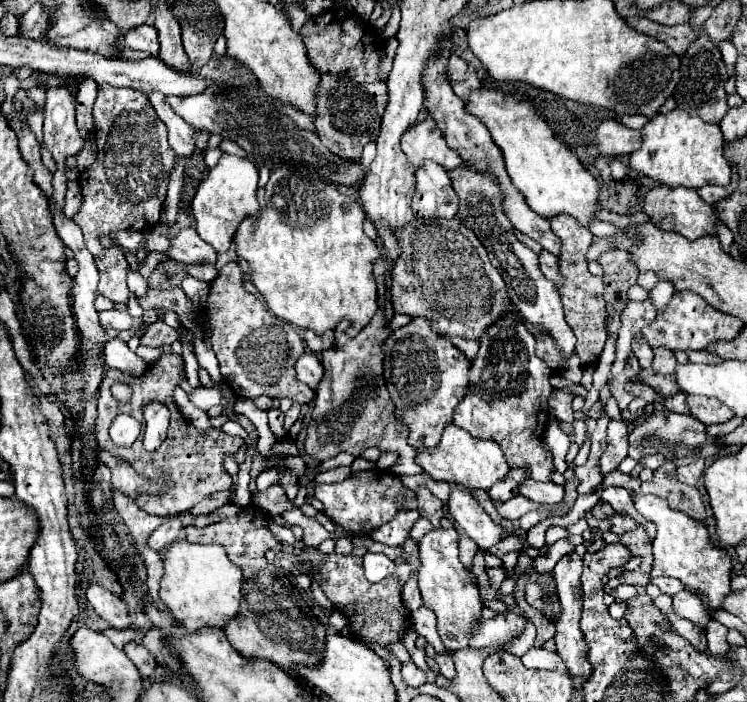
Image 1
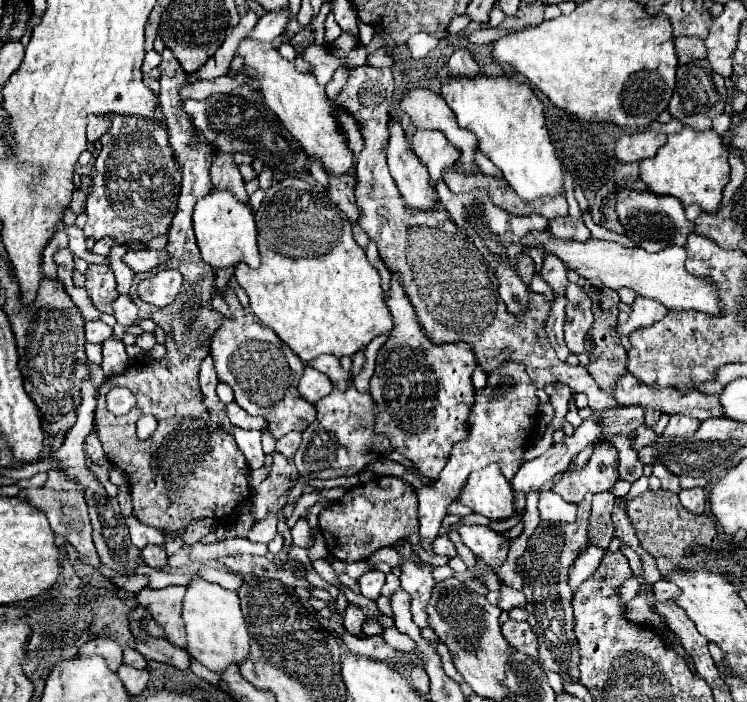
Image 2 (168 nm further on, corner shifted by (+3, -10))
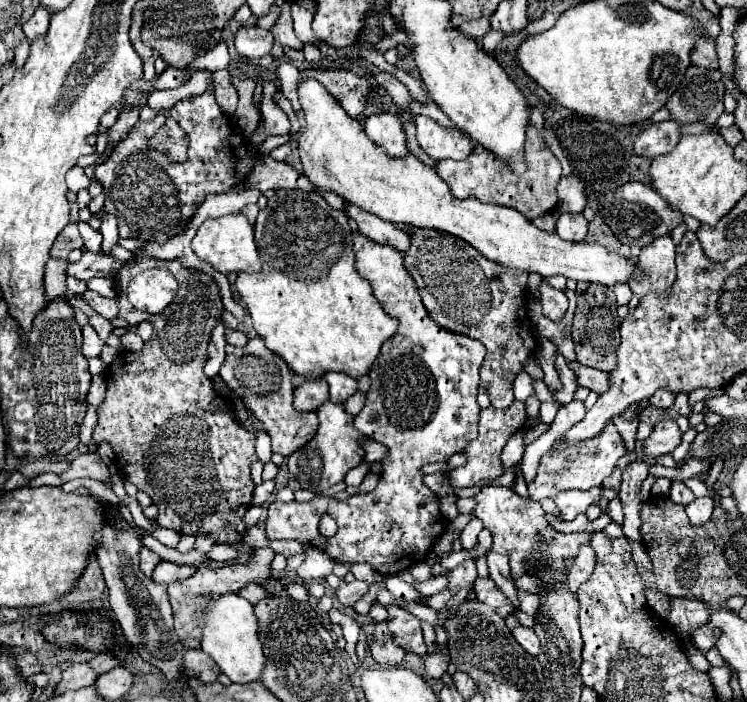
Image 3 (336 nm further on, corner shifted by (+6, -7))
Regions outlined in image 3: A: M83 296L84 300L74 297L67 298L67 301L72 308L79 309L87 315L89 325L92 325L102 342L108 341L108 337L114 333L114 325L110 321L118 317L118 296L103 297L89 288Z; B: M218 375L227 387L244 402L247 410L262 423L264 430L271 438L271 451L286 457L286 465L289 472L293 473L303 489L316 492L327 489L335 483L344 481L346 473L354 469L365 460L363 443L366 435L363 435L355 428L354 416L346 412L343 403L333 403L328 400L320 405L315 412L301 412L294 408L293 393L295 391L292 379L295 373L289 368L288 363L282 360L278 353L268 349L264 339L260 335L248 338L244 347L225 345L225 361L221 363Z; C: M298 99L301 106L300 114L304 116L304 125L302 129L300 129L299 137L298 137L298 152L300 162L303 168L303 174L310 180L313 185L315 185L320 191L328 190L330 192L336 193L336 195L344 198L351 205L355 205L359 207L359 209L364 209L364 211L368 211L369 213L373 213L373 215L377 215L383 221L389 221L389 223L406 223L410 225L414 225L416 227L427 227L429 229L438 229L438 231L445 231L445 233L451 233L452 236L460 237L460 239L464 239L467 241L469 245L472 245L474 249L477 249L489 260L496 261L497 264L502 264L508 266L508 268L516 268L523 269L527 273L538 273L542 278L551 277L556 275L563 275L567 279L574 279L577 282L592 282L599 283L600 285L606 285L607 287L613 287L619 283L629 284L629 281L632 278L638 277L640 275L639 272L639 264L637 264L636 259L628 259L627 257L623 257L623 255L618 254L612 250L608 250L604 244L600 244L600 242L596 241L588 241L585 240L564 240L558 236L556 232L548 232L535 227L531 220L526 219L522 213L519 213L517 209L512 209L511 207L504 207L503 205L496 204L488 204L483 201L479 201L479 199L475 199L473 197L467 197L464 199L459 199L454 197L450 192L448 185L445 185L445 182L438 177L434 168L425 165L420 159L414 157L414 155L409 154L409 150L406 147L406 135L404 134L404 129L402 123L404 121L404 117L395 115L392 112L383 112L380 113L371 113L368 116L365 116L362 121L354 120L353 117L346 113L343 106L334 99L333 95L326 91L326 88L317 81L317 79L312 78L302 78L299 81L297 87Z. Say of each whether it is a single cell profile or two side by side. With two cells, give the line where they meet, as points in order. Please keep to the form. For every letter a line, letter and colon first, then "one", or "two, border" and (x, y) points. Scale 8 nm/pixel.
A: two, border (84, 301), (97, 312), (109, 321)
B: two, border (315, 412), (318, 422), (315, 432), (306, 443), (286, 458)
C: two, border (362, 121), (362, 129), (365, 134), (388, 156), (397, 158), (408, 154)

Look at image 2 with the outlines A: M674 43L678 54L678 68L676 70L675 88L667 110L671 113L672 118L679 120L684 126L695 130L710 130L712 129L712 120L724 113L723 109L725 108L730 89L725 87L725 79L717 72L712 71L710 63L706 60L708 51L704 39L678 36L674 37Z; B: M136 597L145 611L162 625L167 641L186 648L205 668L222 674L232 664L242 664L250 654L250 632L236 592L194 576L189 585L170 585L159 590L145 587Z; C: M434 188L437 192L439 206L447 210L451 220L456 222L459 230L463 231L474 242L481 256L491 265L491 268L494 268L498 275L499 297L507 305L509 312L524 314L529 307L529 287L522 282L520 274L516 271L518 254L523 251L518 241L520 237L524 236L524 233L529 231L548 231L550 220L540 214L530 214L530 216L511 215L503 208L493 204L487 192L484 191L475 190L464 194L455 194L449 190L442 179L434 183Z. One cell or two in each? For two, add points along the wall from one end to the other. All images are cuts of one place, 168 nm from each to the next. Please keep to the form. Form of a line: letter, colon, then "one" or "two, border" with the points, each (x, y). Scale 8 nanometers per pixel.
A: two, border (705, 59), (696, 58), (678, 65)
B: two, border (186, 586), (181, 603), (186, 647)
C: one

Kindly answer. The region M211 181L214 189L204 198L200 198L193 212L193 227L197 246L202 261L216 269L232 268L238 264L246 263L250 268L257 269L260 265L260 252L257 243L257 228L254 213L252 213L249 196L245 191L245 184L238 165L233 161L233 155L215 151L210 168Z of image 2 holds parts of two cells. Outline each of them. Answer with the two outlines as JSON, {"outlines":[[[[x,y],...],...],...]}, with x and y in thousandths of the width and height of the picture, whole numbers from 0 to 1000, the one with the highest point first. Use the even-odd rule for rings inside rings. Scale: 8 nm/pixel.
{"outlines":[[[[288,215],[281,251],[286,269],[309,274],[320,288],[336,299],[324,248],[319,235],[312,229],[312,221]]],[[[285,269],[280,278],[268,282],[260,293],[257,315],[270,372],[277,373],[280,379],[300,383],[329,375],[337,383],[345,382],[348,359],[340,303],[309,274]]]]}

